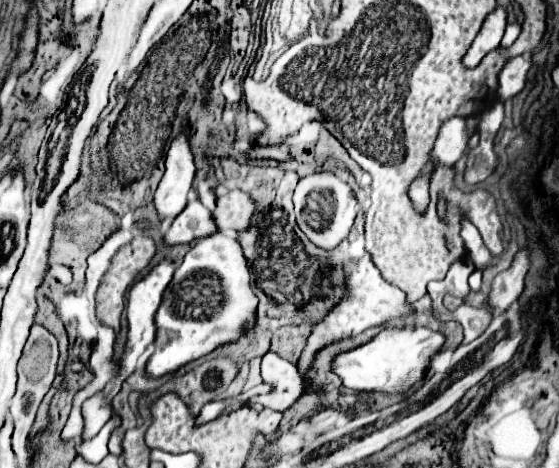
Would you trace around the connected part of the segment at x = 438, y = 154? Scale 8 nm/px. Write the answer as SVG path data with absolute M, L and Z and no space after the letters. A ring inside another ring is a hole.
M449 117L447 123L441 125L435 149L431 151L431 161L427 165L431 167L445 167L453 165L461 159L463 151L467 151L469 135L465 133L465 119L463 117Z

